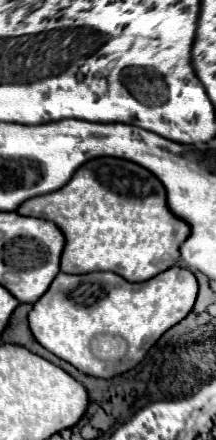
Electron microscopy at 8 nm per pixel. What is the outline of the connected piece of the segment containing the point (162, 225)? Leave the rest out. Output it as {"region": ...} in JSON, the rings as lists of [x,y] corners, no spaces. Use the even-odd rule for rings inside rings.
{"region":[[[97,157],[77,169],[73,179],[59,191],[33,197],[25,201],[17,213],[29,217],[41,217],[59,225],[65,235],[65,249],[61,255],[63,273],[91,273],[113,271],[127,281],[147,281],[157,273],[179,263],[179,247],[189,237],[191,227],[171,213],[167,205],[167,191],[163,183],[153,177],[145,167],[117,157]]]}

